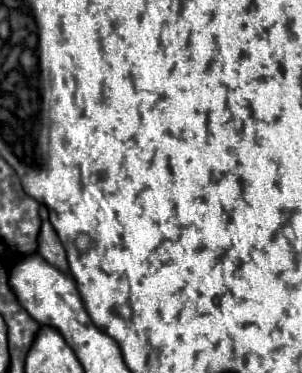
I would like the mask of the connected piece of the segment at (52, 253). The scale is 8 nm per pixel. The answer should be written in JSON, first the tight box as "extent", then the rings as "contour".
{"extent":[37,220,69,272],"contour":[[[47,220],[41,224],[41,232],[39,232],[39,238],[37,238],[37,252],[39,252],[49,264],[53,264],[55,268],[59,268],[61,272],[69,272],[67,258],[65,258],[65,248],[63,248],[63,244],[59,242],[53,226],[51,226]]]}

